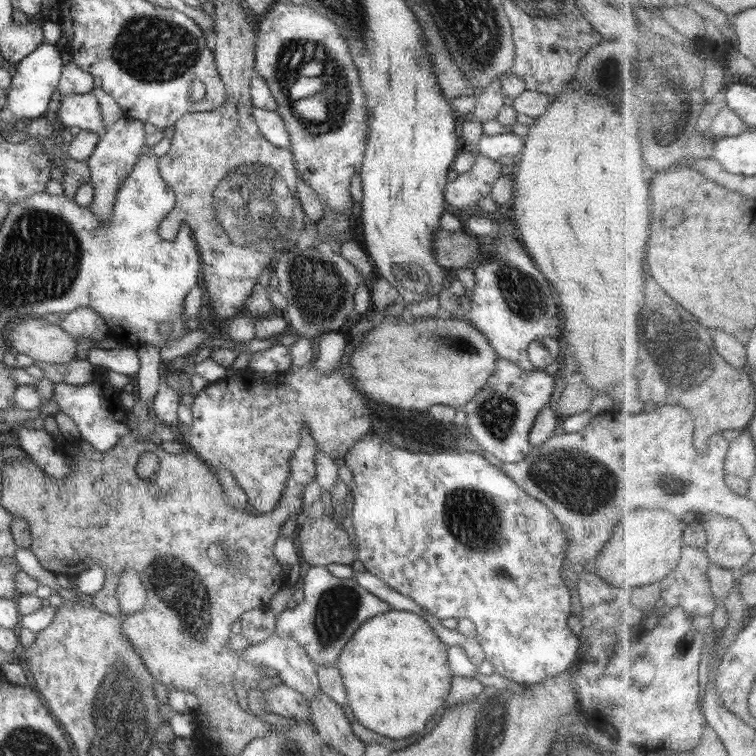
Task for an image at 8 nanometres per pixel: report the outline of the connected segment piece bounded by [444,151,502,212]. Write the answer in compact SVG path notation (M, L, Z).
M475 151L474 166L447 183L445 202L452 211L480 209L478 202L491 194L492 185L502 172L502 165L490 157Z

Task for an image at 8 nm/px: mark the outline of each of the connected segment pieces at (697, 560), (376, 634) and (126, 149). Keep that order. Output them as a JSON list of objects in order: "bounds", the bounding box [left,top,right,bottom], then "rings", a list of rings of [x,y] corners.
[{"bounds":[661,544,720,617],"rings":[[[686,544],[680,567],[661,582],[663,586],[663,608],[684,607],[694,615],[711,617],[720,605],[720,600],[714,594],[709,575],[712,564],[706,547]]]},{"bounds":[335,610,453,740],"rings":[[[390,610],[361,624],[335,663],[356,720],[368,730],[394,740],[404,740],[416,732],[423,735],[428,720],[432,720],[451,695],[453,672],[449,667],[447,649],[448,646],[440,641],[428,621],[419,614]]]},{"bounds":[87,118,144,220],"rings":[[[121,118],[107,127],[106,132],[100,135],[94,152],[88,157],[87,164],[90,171],[89,183],[94,190],[93,201],[90,203],[89,209],[97,220],[107,220],[111,217],[120,184],[132,172],[139,159],[138,154],[144,145],[144,123],[136,119]]]}]

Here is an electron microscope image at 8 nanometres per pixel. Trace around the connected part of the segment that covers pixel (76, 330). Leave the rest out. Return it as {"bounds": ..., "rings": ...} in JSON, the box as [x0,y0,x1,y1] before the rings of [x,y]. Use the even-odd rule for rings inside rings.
{"bounds":[59,308,109,342],"rings":[[[80,308],[68,313],[68,316],[61,320],[59,328],[74,339],[96,339],[101,342],[109,336],[109,329],[104,319],[88,308]]]}

